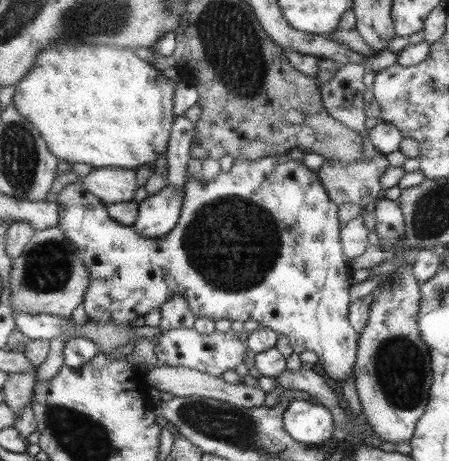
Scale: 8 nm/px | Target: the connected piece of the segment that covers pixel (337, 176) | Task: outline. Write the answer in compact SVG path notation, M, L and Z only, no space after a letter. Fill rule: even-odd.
M375 153L365 162L359 160L345 166L326 159L314 172L326 193L338 206L352 202L364 207L379 196L382 189L379 177L387 167L385 157Z

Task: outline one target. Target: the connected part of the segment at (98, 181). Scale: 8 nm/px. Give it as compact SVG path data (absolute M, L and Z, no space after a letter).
M115 167L97 168L82 177L80 182L107 205L129 202L139 186L134 171Z

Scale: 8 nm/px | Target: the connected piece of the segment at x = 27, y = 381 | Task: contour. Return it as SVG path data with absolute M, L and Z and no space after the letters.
M34 372L13 373L6 379L1 388L4 402L16 412L17 416L32 404L37 380Z

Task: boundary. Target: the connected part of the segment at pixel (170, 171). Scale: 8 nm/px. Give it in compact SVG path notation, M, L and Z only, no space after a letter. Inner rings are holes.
M182 115L174 119L166 146L166 186L183 188L186 168L191 159L188 150L193 143L194 134L194 124L185 119L185 116Z

